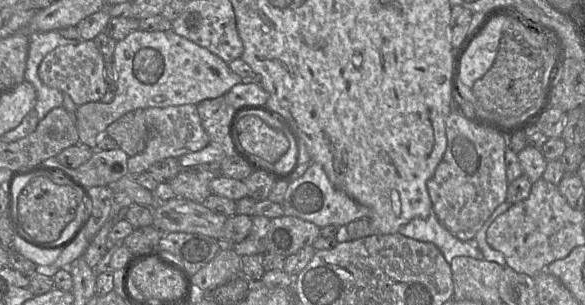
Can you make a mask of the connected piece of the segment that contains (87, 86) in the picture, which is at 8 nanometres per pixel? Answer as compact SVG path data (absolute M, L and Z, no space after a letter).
M93 40L59 46L42 60L38 76L43 84L69 95L76 106L98 102L107 92L105 62Z

